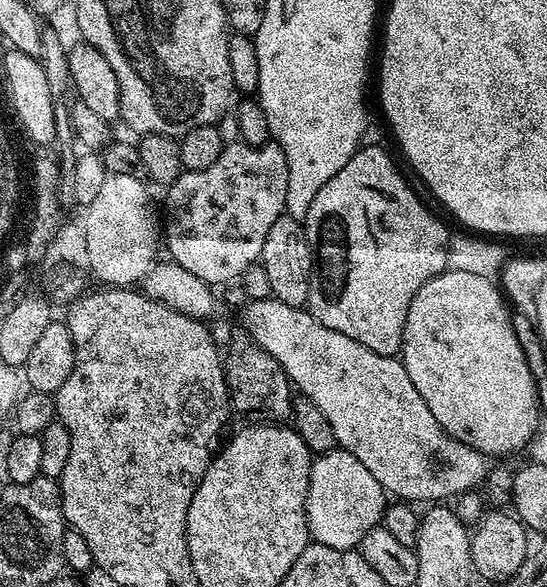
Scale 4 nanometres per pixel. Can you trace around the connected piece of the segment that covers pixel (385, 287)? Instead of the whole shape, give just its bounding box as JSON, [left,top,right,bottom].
[302,147,450,356]

